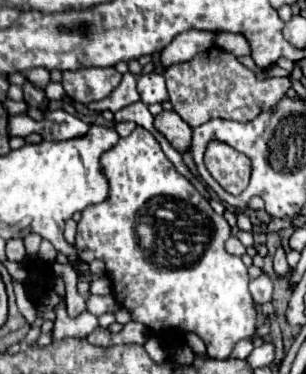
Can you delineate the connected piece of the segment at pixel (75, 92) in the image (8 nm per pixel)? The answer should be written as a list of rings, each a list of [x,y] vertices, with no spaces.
[[[82,68],[74,72],[62,72],[62,86],[66,94],[80,102],[90,104],[106,98],[122,80],[122,74],[114,68]]]

